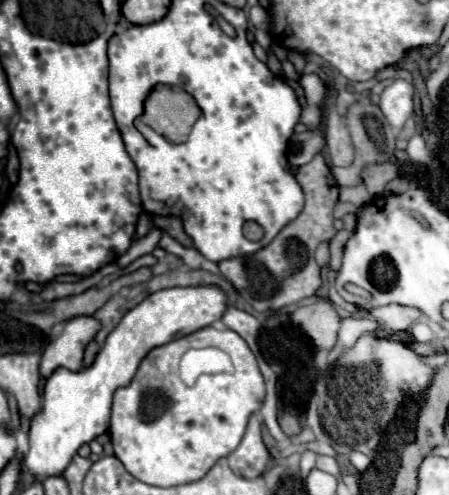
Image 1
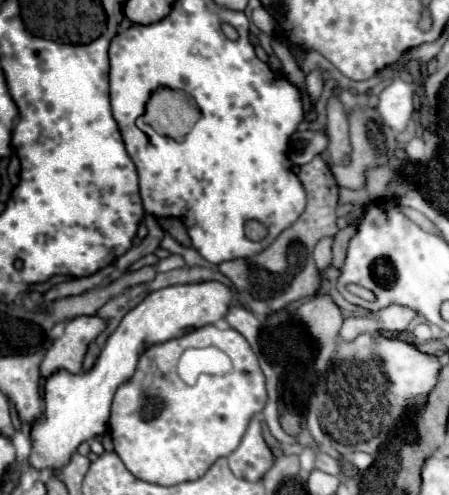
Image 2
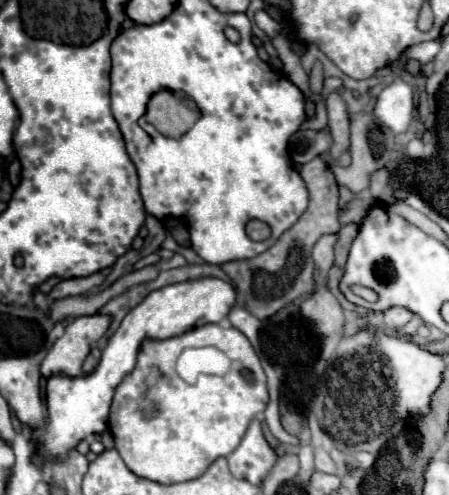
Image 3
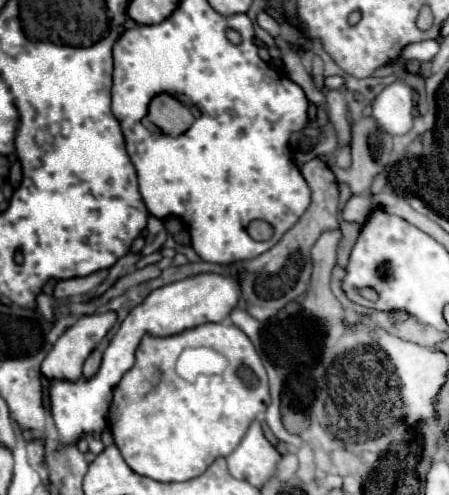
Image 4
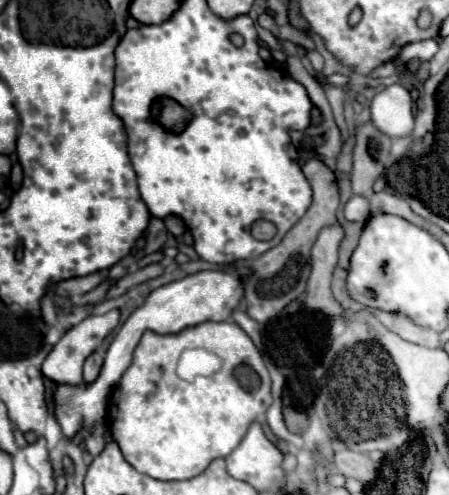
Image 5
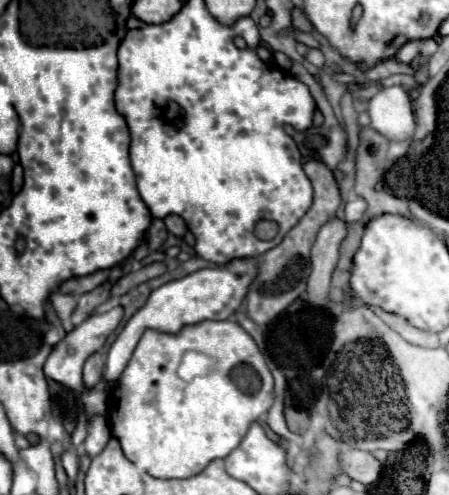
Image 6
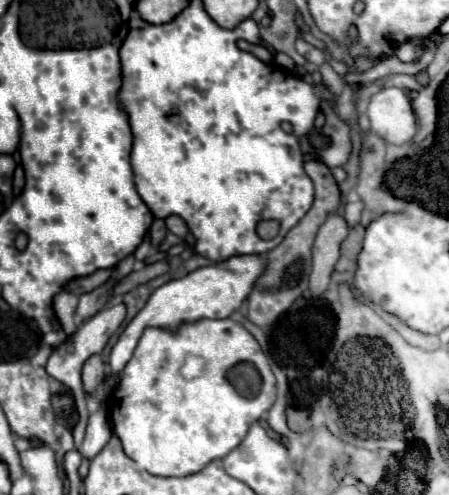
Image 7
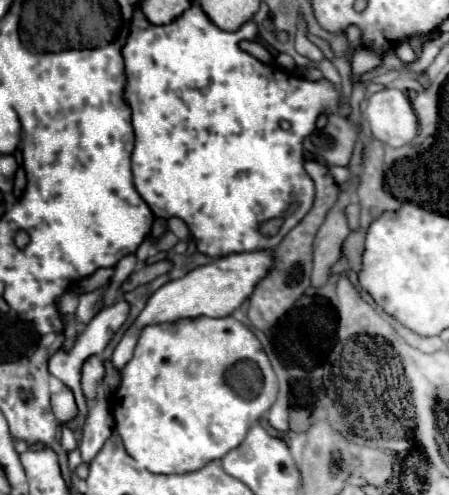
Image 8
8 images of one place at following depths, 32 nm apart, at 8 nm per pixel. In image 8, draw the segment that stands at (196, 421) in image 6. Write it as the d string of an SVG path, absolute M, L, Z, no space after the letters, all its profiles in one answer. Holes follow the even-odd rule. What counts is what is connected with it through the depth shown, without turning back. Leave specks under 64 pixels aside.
M202 316L200 322L198 320L180 320L176 324L146 326L142 330L142 334L138 338L138 344L136 344L136 350L134 350L134 356L132 356L132 360L122 370L122 382L120 382L118 390L114 392L114 396L110 400L110 410L112 410L114 422L116 422L116 432L122 438L126 452L142 468L146 468L146 470L150 470L154 474L186 474L186 472L200 470L208 462L212 462L216 458L222 458L224 454L234 450L244 440L248 428L274 404L276 392L278 392L278 382L276 382L276 376L274 376L272 366L268 362L268 356L262 350L258 338L242 322L234 320L232 316L226 316L226 318L206 318L206 316Z

